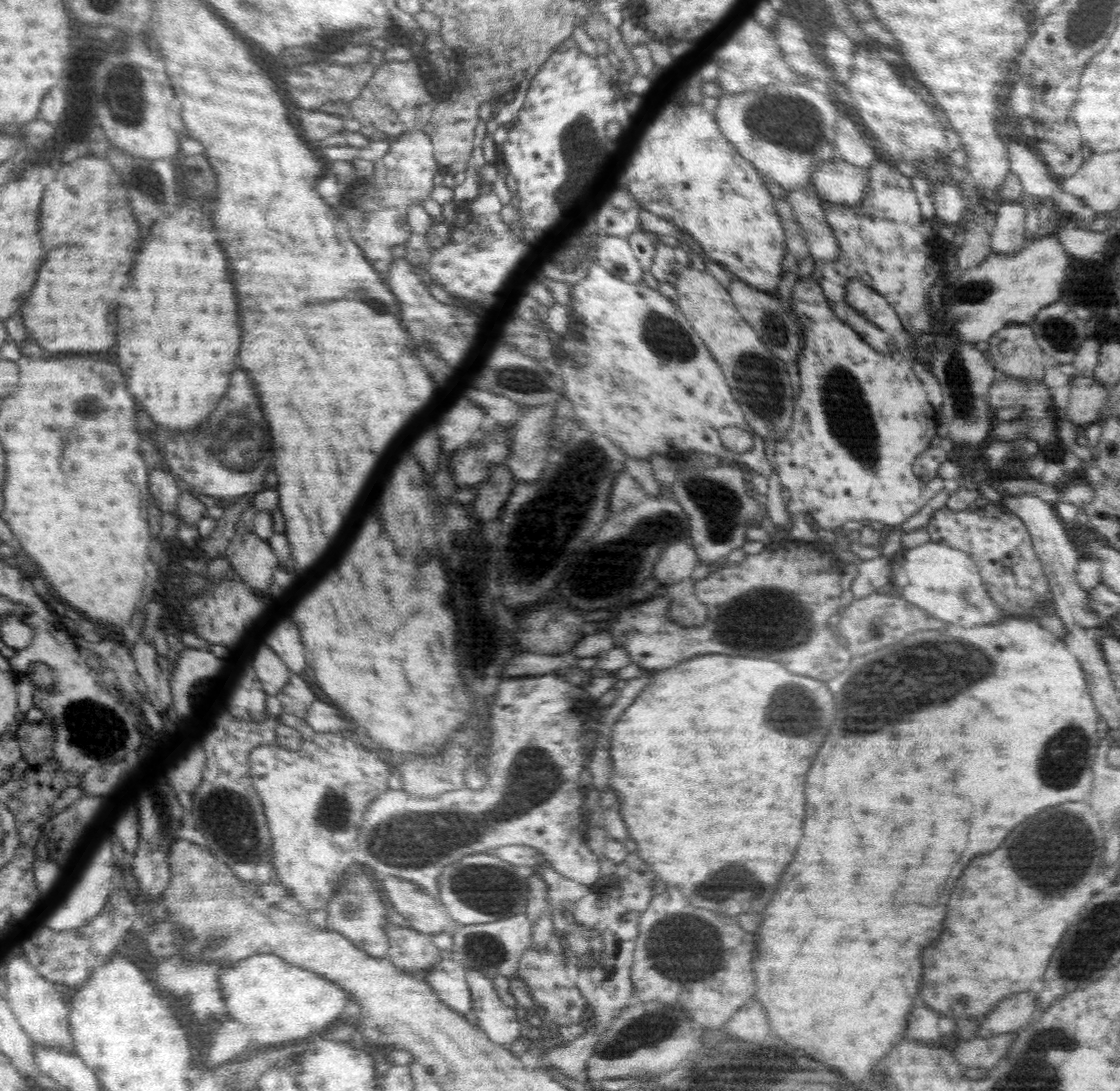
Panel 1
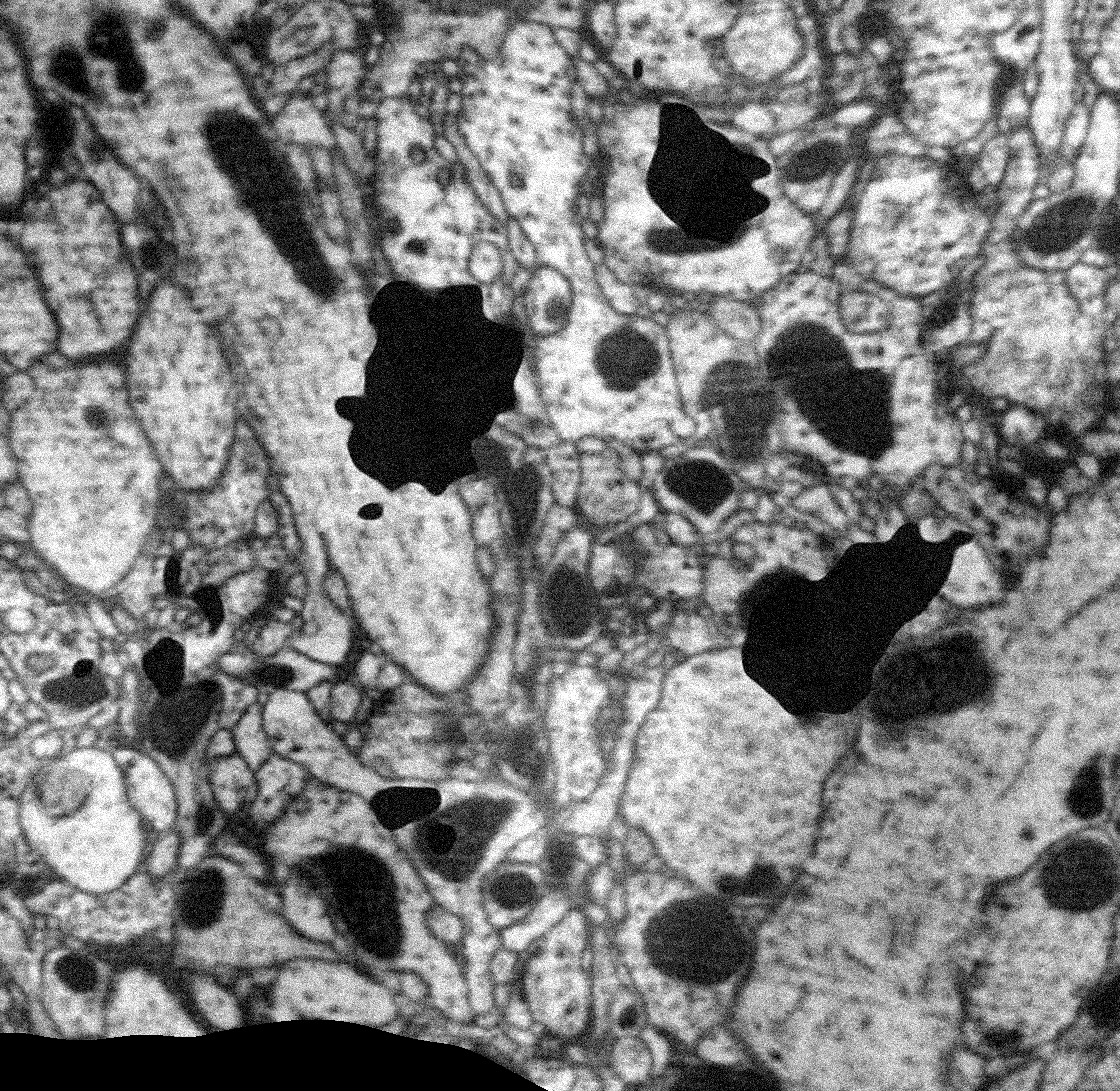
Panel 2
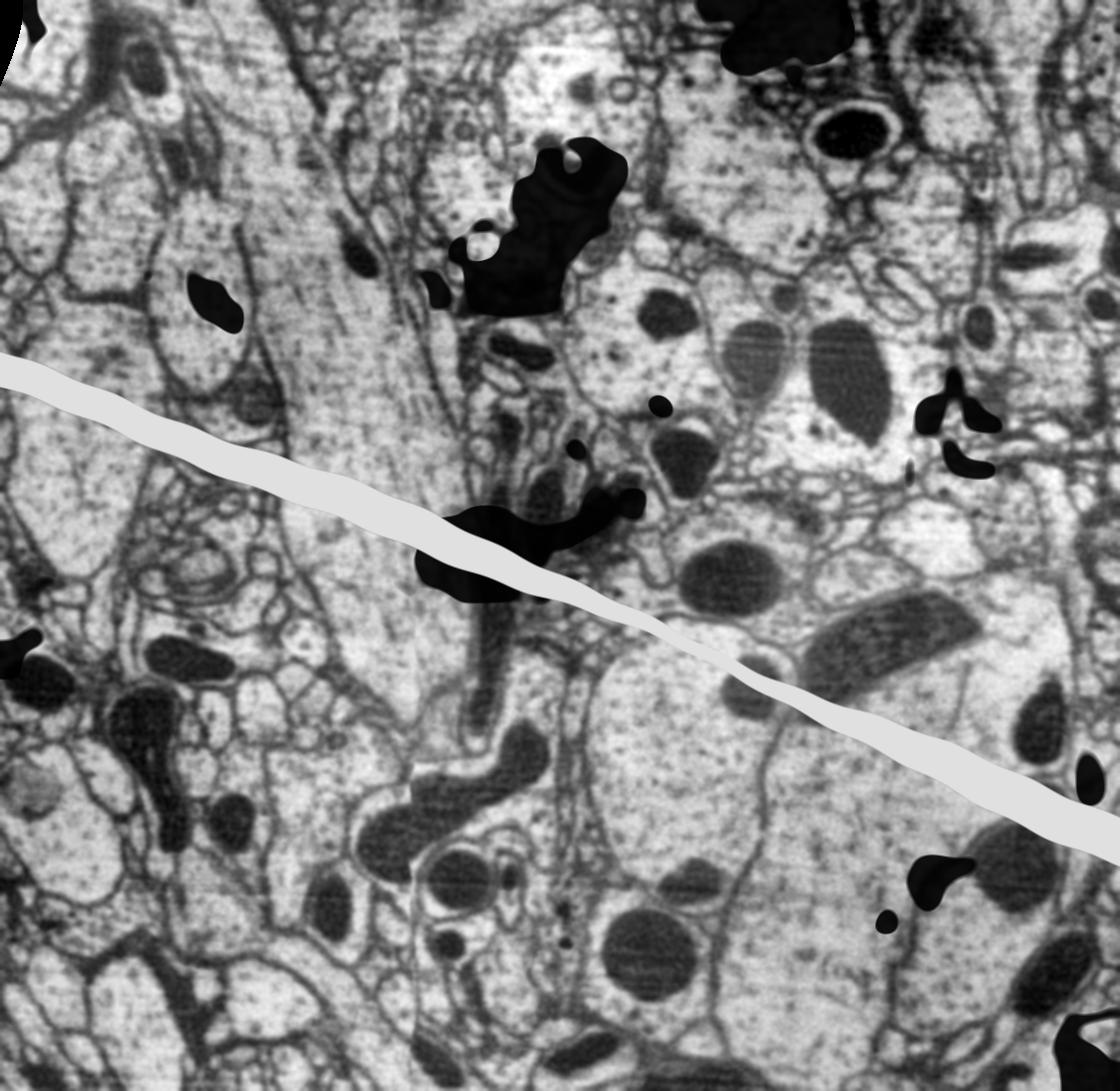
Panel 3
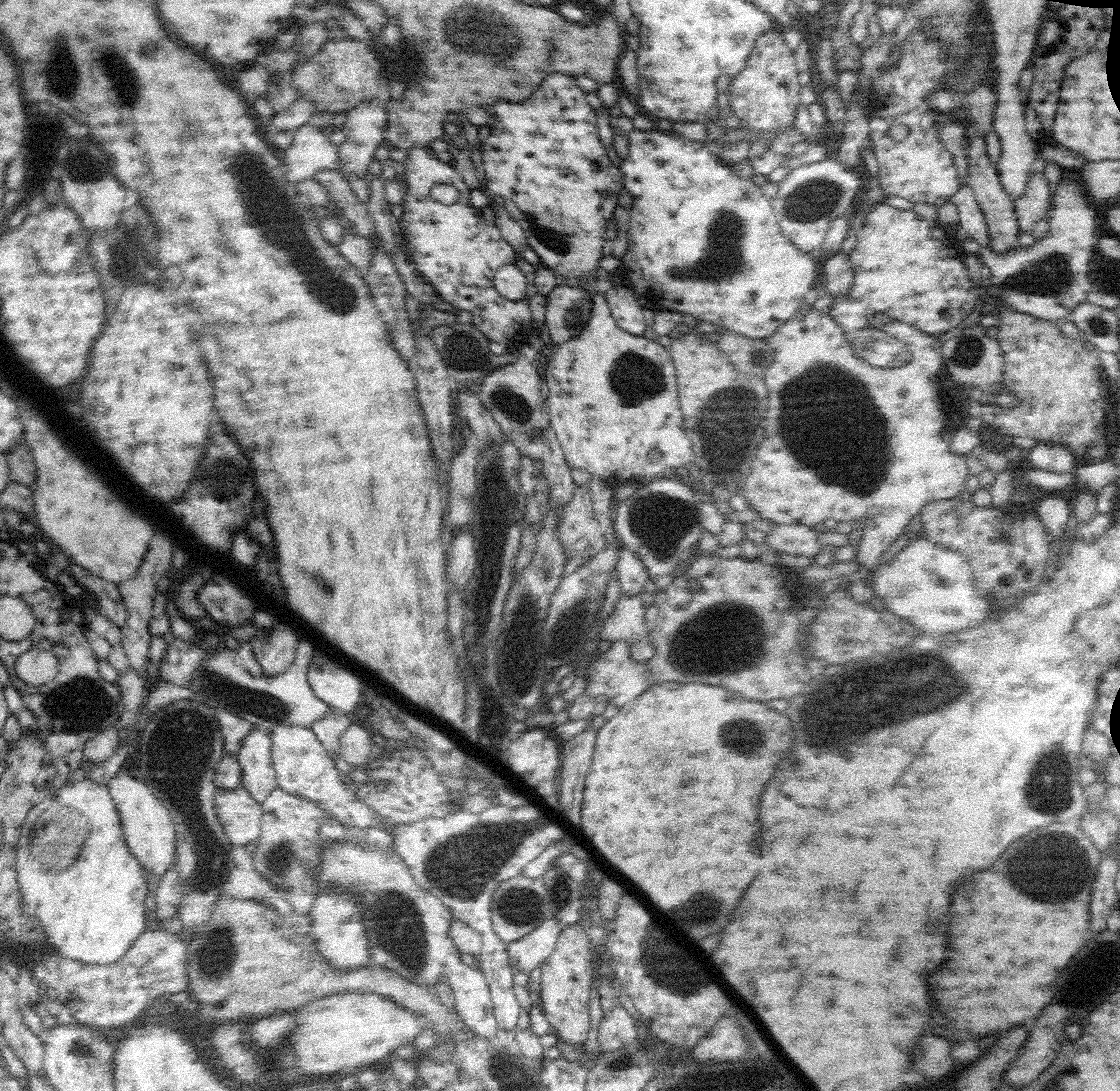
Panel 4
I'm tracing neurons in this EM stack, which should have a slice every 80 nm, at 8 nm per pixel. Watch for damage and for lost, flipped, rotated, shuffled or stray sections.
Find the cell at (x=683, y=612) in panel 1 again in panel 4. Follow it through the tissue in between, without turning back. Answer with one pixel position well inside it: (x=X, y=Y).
(x=628, y=622)

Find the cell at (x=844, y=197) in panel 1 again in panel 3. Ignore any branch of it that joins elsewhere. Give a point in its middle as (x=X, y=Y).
(x=880, y=178)

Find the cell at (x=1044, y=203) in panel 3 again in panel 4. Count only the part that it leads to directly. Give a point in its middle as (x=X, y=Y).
(x=1033, y=207)

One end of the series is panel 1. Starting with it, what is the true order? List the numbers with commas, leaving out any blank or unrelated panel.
1, 3, 4, 2

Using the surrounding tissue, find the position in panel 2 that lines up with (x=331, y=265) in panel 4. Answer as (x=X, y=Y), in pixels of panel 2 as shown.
(x=318, y=254)

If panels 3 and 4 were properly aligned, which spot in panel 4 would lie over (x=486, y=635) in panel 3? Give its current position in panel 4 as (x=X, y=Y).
(x=483, y=734)

